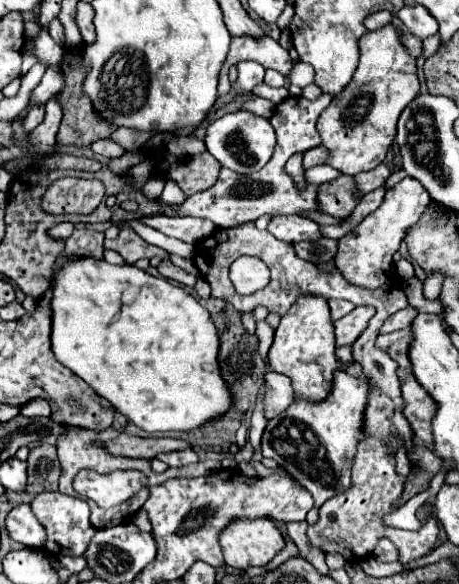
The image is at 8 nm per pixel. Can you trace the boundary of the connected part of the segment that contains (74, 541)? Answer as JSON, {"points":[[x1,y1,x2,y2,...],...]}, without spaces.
{"points":[[55,491,55,493,41,493,41,495,37,495,33,499,31,509,33,509,35,517,39,519,39,523,47,529,47,543,43,547,43,551,47,555,61,553,61,555,79,557,79,553,83,553,87,549,87,543,91,541,91,537,97,531,89,523,89,505,83,499,61,495,59,491]]}

